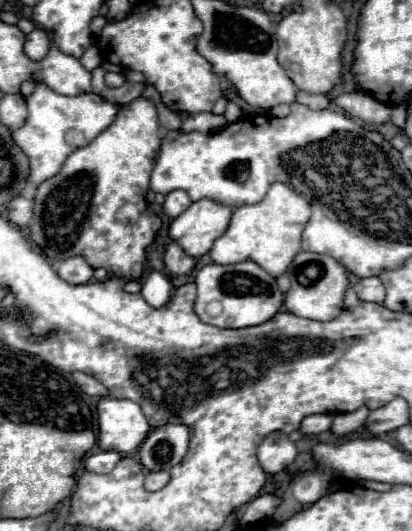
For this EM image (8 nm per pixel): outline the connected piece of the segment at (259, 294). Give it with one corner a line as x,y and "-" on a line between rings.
242,261
234,265
216,265
210,263
202,267
196,275
198,295
194,303
196,315
214,327
250,327
260,325
272,319
284,305
284,295
276,285
276,279
270,277
254,261

